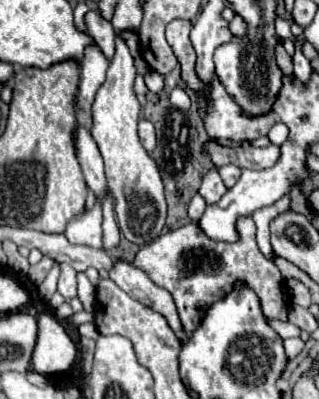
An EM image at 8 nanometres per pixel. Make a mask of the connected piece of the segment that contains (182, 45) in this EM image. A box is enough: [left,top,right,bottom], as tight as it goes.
[167,20,203,92]

